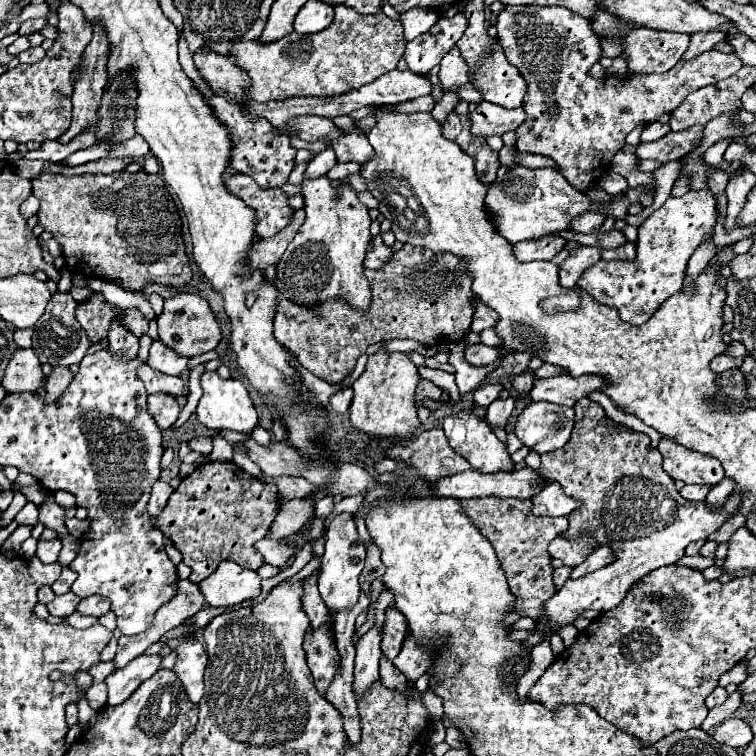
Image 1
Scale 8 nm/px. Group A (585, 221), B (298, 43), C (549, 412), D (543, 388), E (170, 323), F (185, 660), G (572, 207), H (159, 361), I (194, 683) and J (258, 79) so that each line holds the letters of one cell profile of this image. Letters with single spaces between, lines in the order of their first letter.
A
B J
C
D
E
F I
G
H

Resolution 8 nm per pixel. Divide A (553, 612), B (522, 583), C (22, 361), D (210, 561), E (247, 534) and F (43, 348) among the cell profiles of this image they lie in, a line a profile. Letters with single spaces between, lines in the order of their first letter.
A
B
C
D E
F

